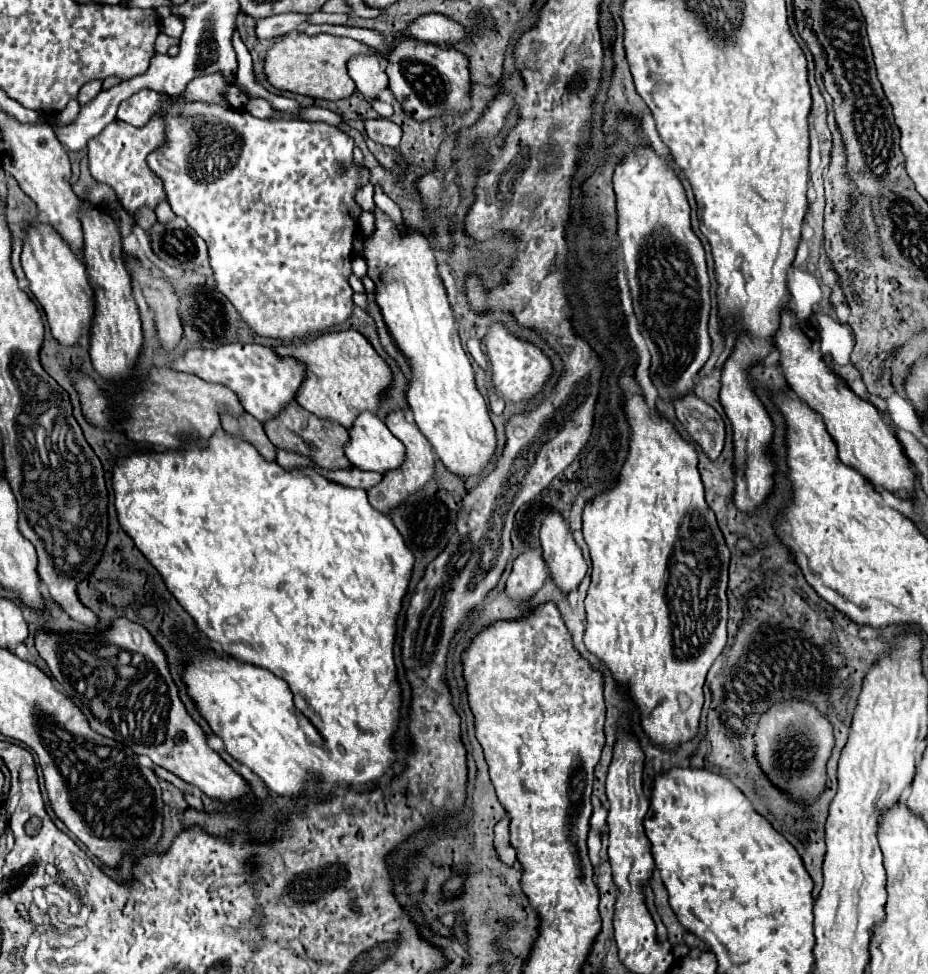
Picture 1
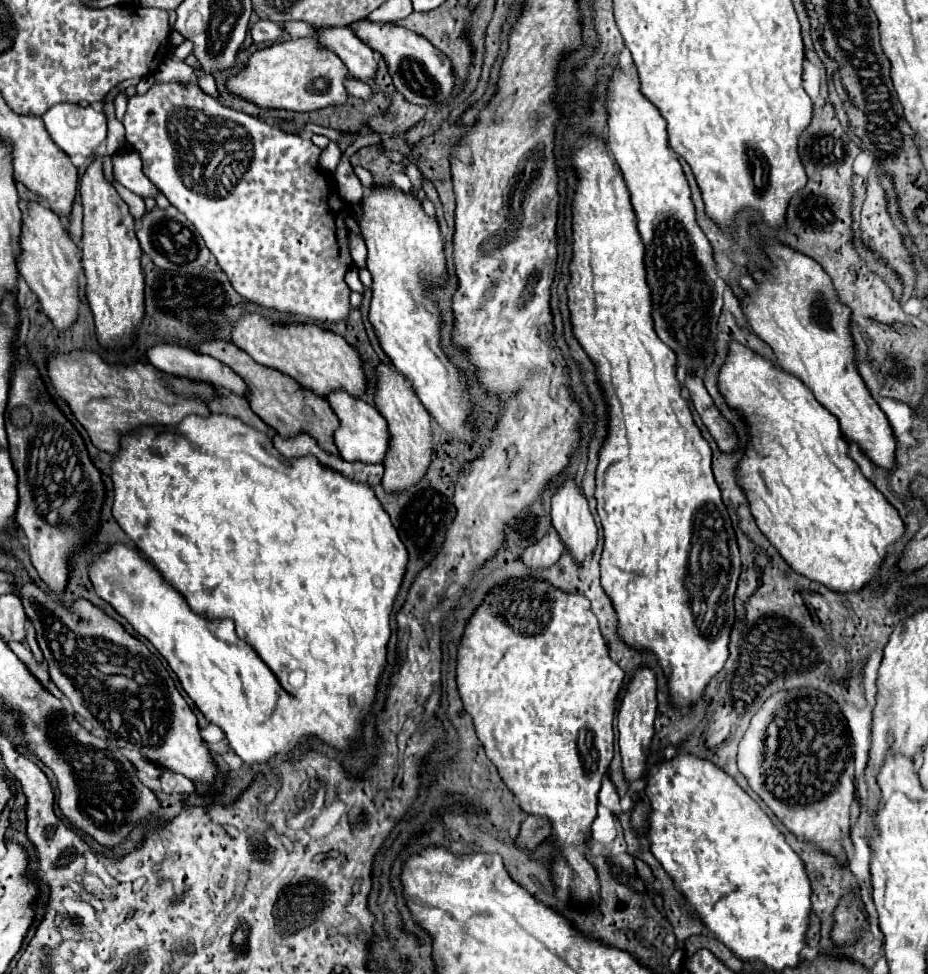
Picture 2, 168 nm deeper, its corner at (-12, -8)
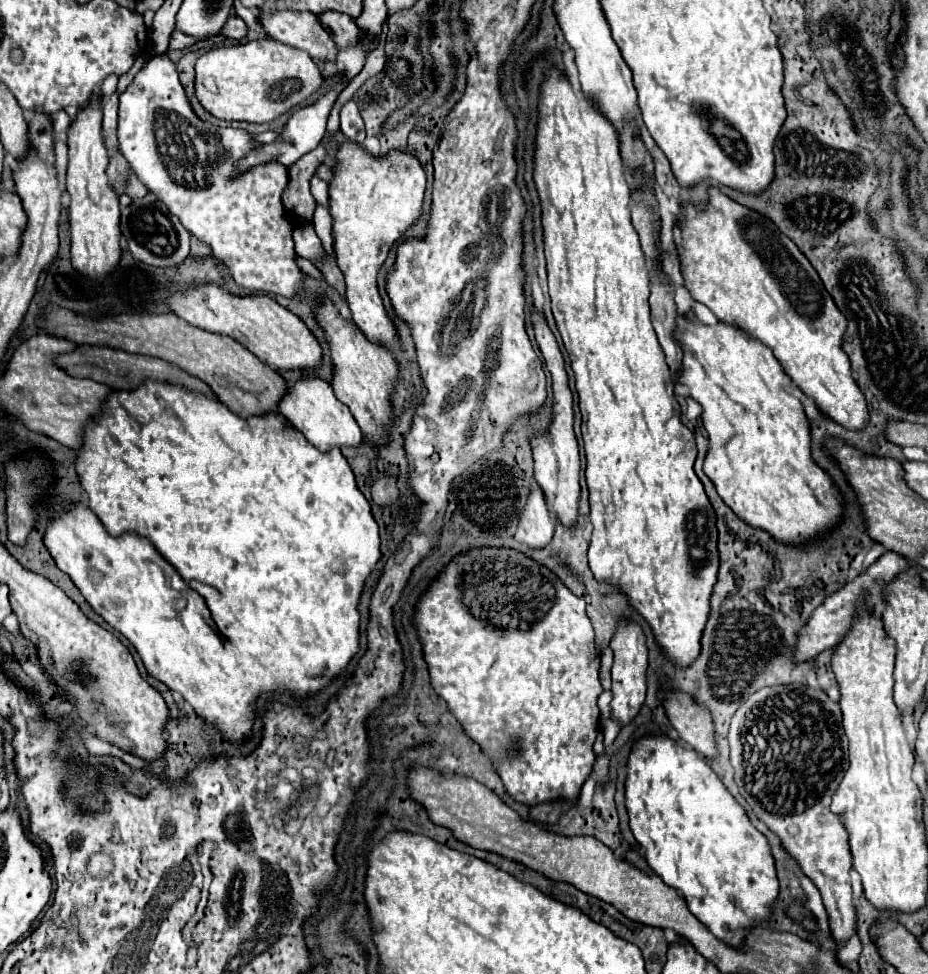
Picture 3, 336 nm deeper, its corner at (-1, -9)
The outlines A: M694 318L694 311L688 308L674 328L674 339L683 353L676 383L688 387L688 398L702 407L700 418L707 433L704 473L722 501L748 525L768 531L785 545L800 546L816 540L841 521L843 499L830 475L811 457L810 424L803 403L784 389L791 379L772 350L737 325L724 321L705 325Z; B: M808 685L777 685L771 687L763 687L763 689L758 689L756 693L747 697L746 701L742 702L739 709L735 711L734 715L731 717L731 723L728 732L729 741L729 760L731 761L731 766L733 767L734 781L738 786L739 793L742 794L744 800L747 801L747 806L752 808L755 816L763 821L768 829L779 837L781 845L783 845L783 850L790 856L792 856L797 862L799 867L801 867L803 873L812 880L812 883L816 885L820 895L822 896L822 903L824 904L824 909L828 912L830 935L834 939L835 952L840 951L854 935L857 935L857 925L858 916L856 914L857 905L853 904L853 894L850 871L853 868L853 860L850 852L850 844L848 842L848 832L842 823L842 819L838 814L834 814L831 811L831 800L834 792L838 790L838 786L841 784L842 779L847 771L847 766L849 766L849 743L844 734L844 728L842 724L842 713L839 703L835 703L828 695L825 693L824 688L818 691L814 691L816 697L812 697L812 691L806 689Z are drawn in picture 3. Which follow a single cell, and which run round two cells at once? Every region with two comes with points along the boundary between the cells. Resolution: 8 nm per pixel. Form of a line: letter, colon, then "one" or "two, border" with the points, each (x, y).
A: one
B: one

